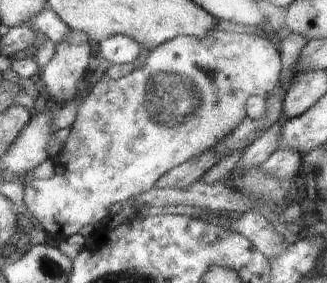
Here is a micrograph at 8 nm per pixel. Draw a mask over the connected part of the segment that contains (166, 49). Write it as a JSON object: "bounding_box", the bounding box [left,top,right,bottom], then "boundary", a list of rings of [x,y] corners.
{"bounding_box":[23,27,281,240],"boundary":[[[215,27],[206,35],[203,35],[200,40],[189,35],[179,35],[156,46],[149,51],[146,61],[140,67],[135,67],[133,72],[127,76],[119,79],[109,79],[104,74],[91,88],[91,92],[78,105],[77,114],[71,126],[71,134],[65,144],[65,148],[51,158],[56,170],[53,178],[31,179],[24,184],[23,202],[25,208],[31,212],[37,222],[39,221],[46,234],[53,236],[57,240],[62,240],[78,233],[87,224],[102,223],[103,219],[110,215],[111,206],[115,206],[115,204],[124,205],[137,195],[153,189],[157,179],[161,178],[162,174],[169,172],[172,168],[184,162],[194,161],[203,153],[214,149],[225,137],[232,133],[232,130],[239,123],[243,123],[243,120],[246,118],[246,99],[251,95],[267,96],[271,90],[276,89],[279,85],[279,73],[281,72],[281,59],[279,55],[280,49],[278,46],[263,37],[245,32],[218,30]]]}

